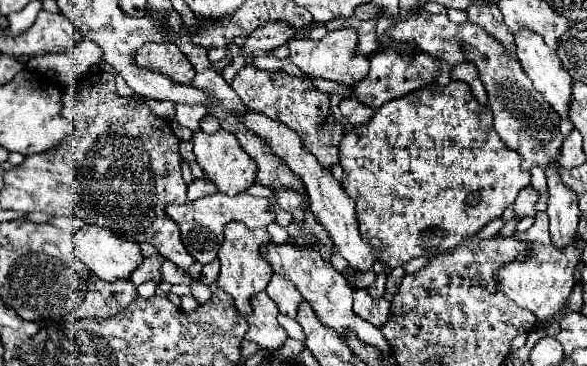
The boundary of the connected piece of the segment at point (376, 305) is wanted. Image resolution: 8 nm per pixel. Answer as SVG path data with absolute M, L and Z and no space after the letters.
M358 288L354 290L354 312L366 322L380 328L390 318L390 302L384 298L372 300L364 288Z

